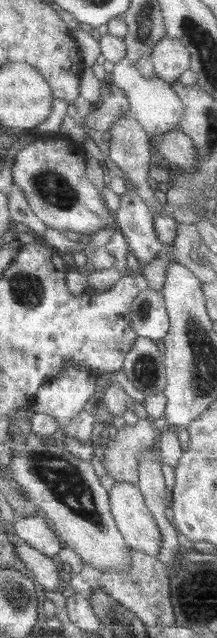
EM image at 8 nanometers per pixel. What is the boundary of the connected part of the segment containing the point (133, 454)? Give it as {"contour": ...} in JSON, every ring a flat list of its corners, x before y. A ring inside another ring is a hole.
{"contour":[[139,419,134,425,124,423,122,428,117,428,114,439,106,438,102,443,103,469,115,482,127,482,135,485,137,481,137,454,152,450,156,429,150,419]]}

